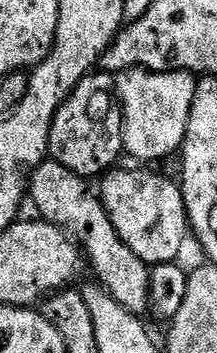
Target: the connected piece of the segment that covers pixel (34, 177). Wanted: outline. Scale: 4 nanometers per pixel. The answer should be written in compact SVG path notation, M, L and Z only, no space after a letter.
M51 159L43 161L40 166L31 170L26 181L26 193L36 204L36 209L41 218L56 225L67 233L77 245L80 246L83 256L86 258L90 269L96 272L95 280L100 288L109 293L126 311L137 315L149 312L151 268L114 231L114 223L110 223L110 215L106 207L100 201L100 194L92 189L85 178L79 177L70 167L62 167L62 163Z

